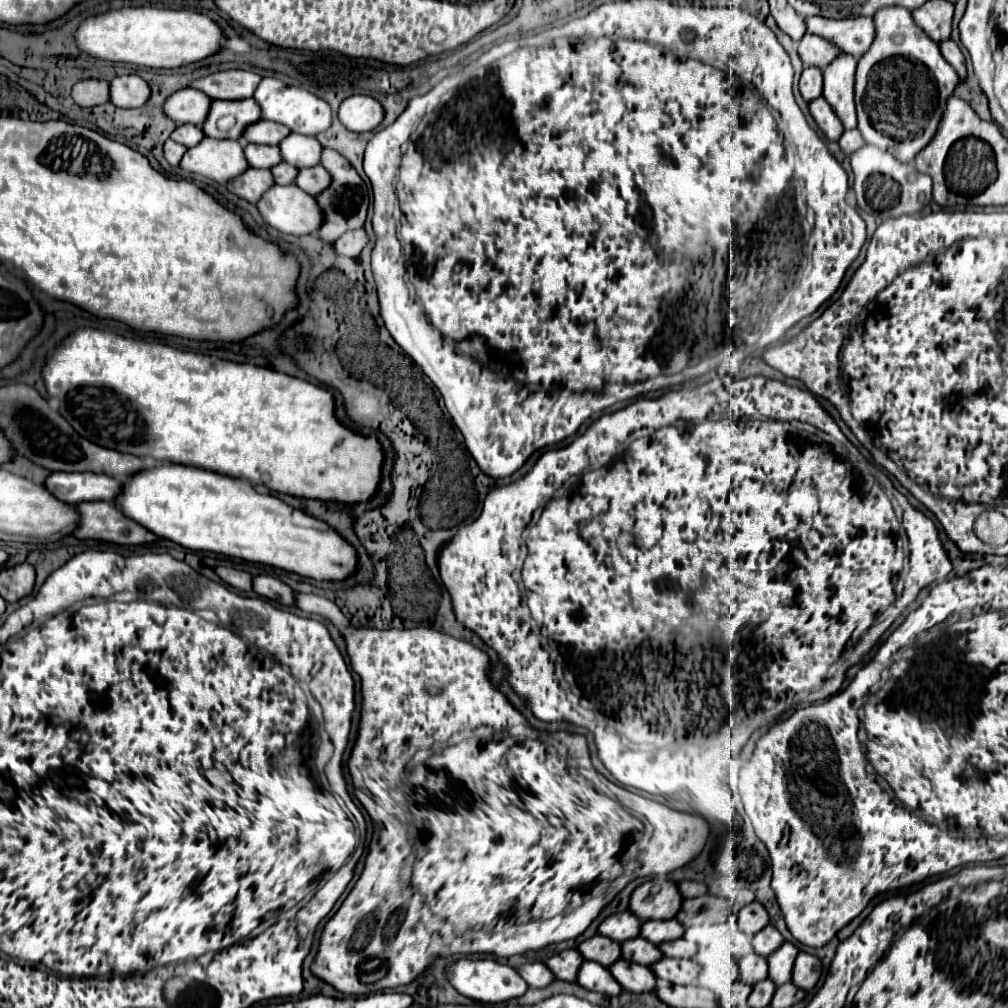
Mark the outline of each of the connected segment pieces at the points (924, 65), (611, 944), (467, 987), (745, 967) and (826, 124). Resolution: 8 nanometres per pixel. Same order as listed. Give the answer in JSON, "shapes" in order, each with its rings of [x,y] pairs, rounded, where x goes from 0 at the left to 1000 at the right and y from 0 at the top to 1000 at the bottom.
{"shapes":[[[[889,5],[875,7],[873,11],[867,13],[865,19],[869,27],[869,39],[865,41],[863,49],[851,59],[851,68],[849,68],[851,130],[855,132],[859,142],[885,152],[895,162],[901,162],[909,156],[909,152],[915,146],[919,146],[919,142],[929,132],[933,114],[937,112],[937,102],[944,94],[952,76],[935,57],[931,43],[927,43],[913,27],[909,27],[901,9]]],[[[589,928],[581,934],[577,934],[573,938],[573,943],[577,945],[579,951],[583,953],[591,953],[599,959],[605,959],[611,951],[615,951],[615,936],[597,930],[597,928]]],[[[488,951],[448,953],[442,959],[442,971],[454,985],[458,985],[460,989],[466,989],[470,993],[478,993],[478,995],[500,995],[500,993],[506,993],[506,991],[520,987],[520,983],[524,981],[520,971],[516,971],[516,967],[506,957],[498,957],[498,955],[488,953]]],[[[750,945],[736,949],[732,953],[732,959],[734,959],[734,971],[742,977],[748,977],[750,973],[762,969],[762,955],[758,949],[754,949]]],[[[812,96],[812,98],[804,100],[802,106],[804,106],[804,114],[808,116],[810,124],[817,130],[821,140],[831,140],[835,130],[837,130],[837,126],[833,122],[833,118],[829,116],[829,112],[825,110],[825,106],[819,102],[819,98]]]]}

